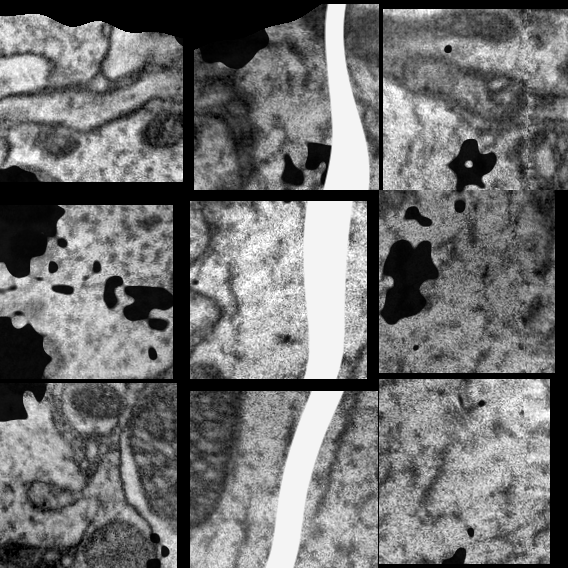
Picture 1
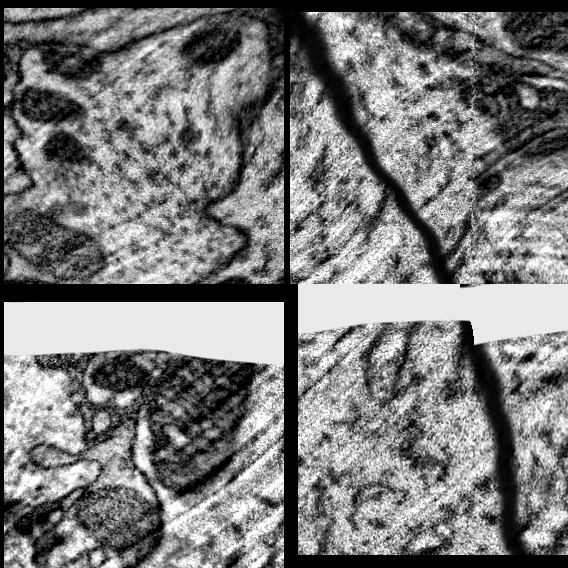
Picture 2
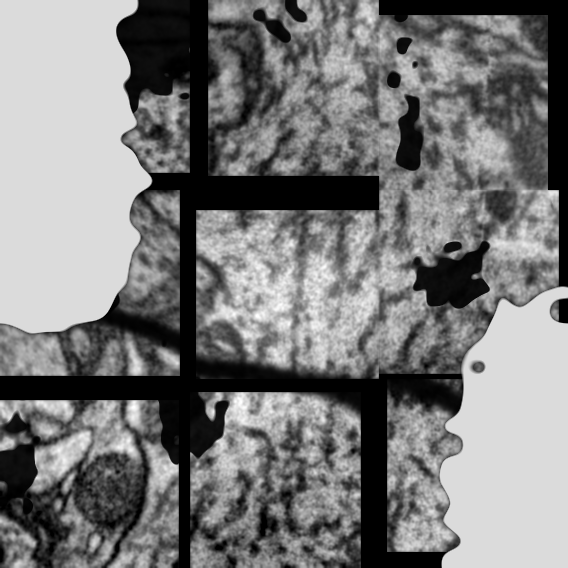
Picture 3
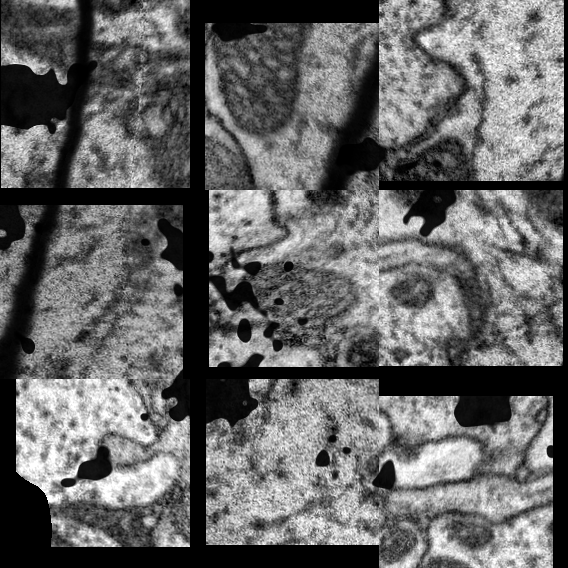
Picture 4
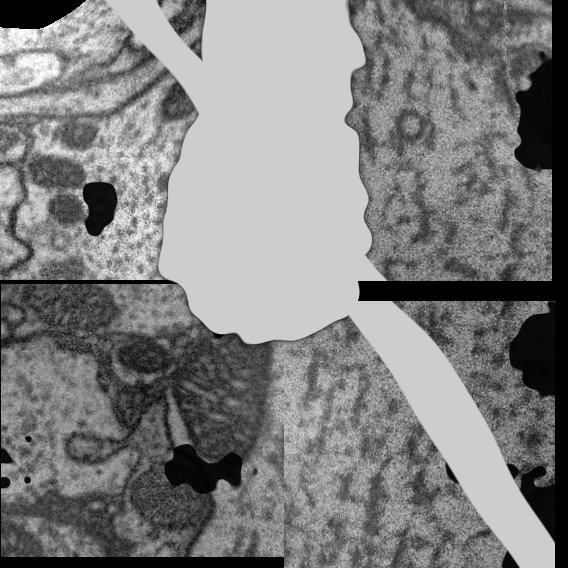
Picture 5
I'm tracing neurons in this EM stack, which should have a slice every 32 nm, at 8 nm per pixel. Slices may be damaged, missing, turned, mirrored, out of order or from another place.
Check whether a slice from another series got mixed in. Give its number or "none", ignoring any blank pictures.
none

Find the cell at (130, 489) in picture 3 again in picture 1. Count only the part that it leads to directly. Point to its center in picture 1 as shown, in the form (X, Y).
(118, 551)

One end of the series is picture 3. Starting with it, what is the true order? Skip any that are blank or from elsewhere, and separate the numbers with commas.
3, 2, 4, 1, 5

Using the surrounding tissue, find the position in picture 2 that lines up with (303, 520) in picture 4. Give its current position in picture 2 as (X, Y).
(463, 523)

